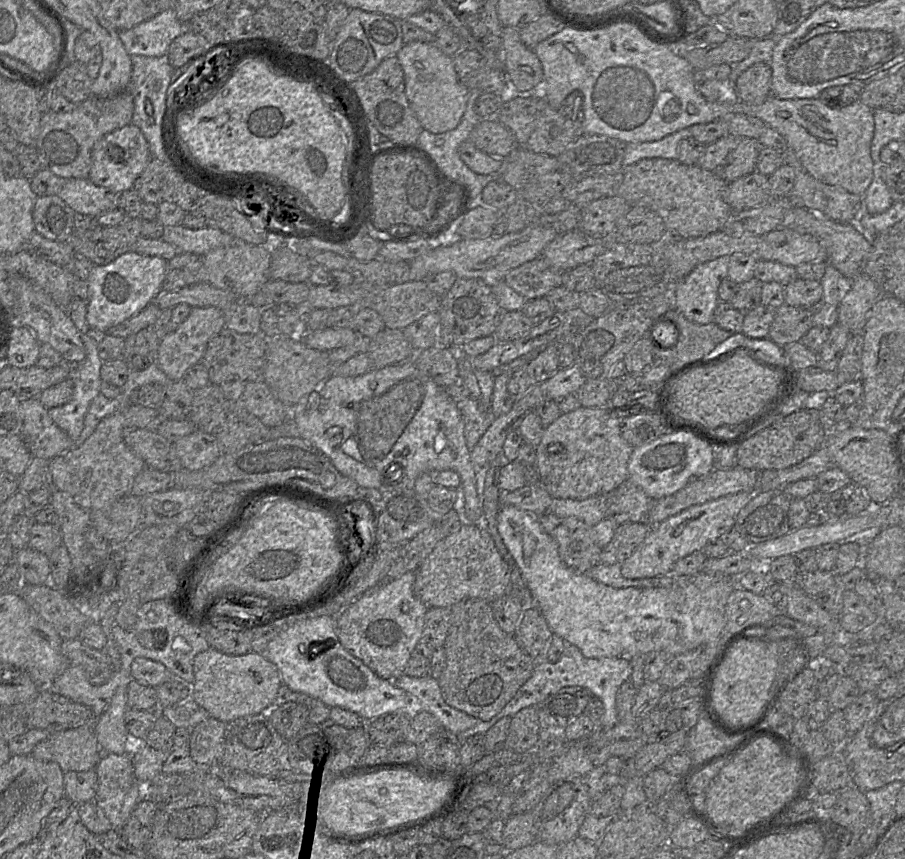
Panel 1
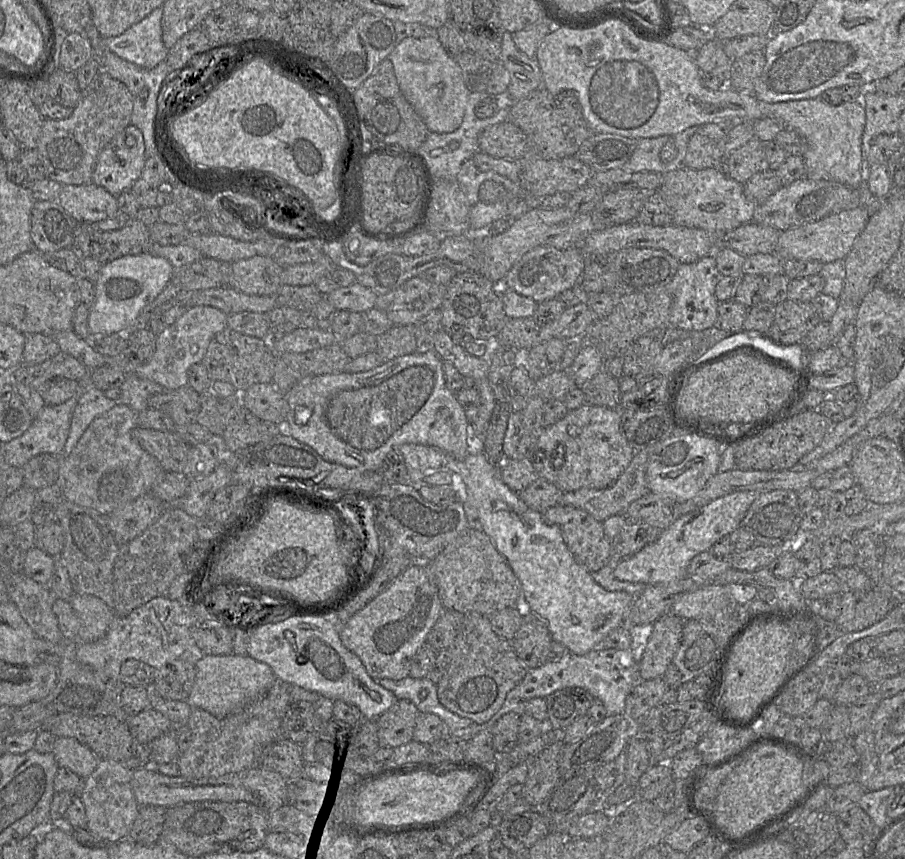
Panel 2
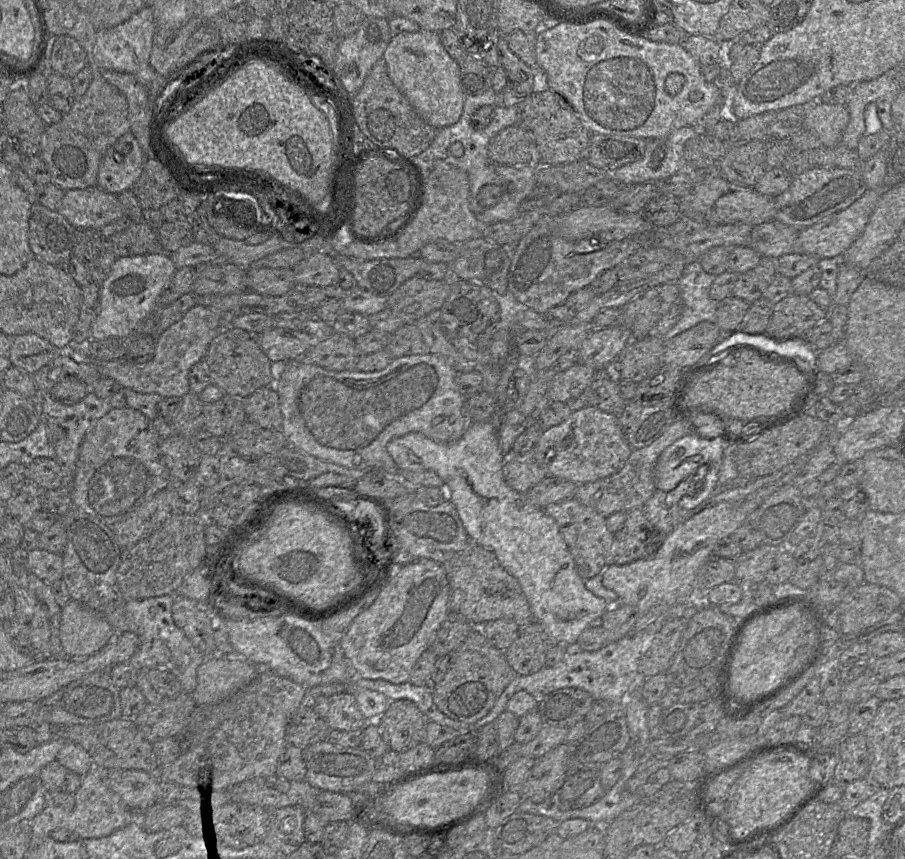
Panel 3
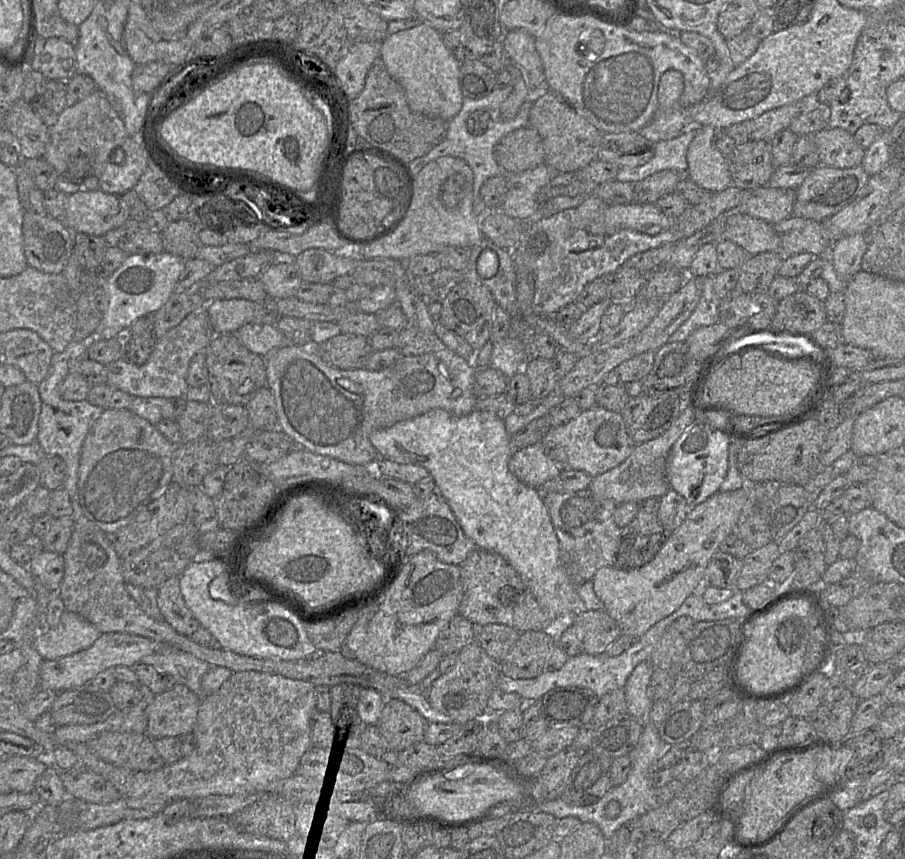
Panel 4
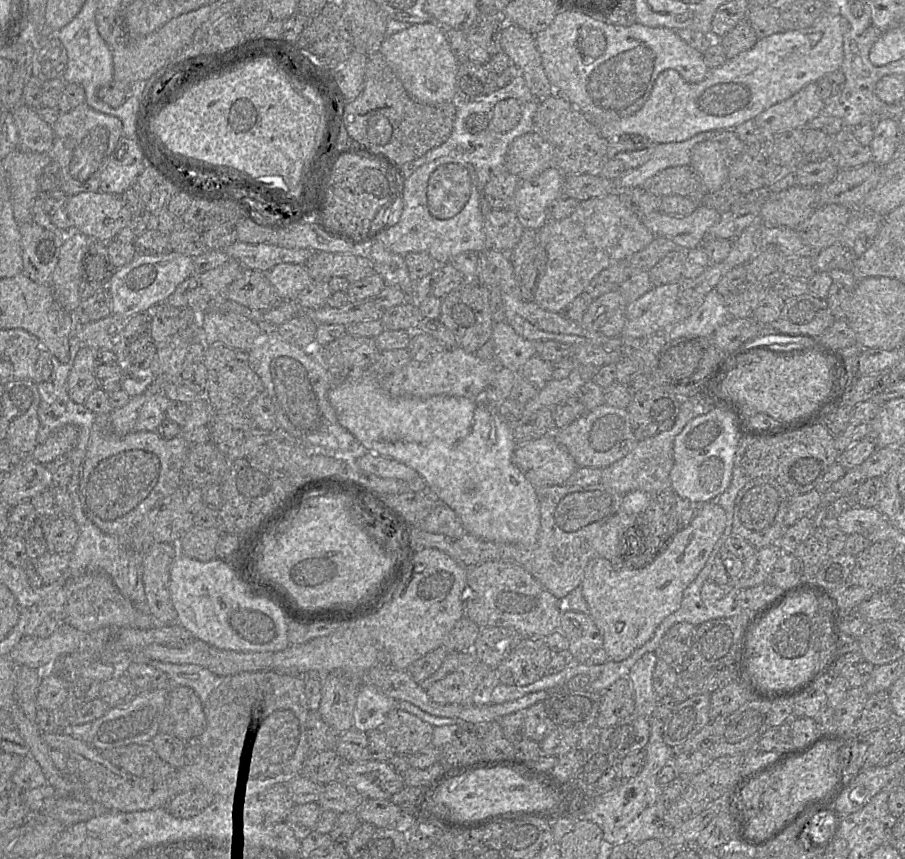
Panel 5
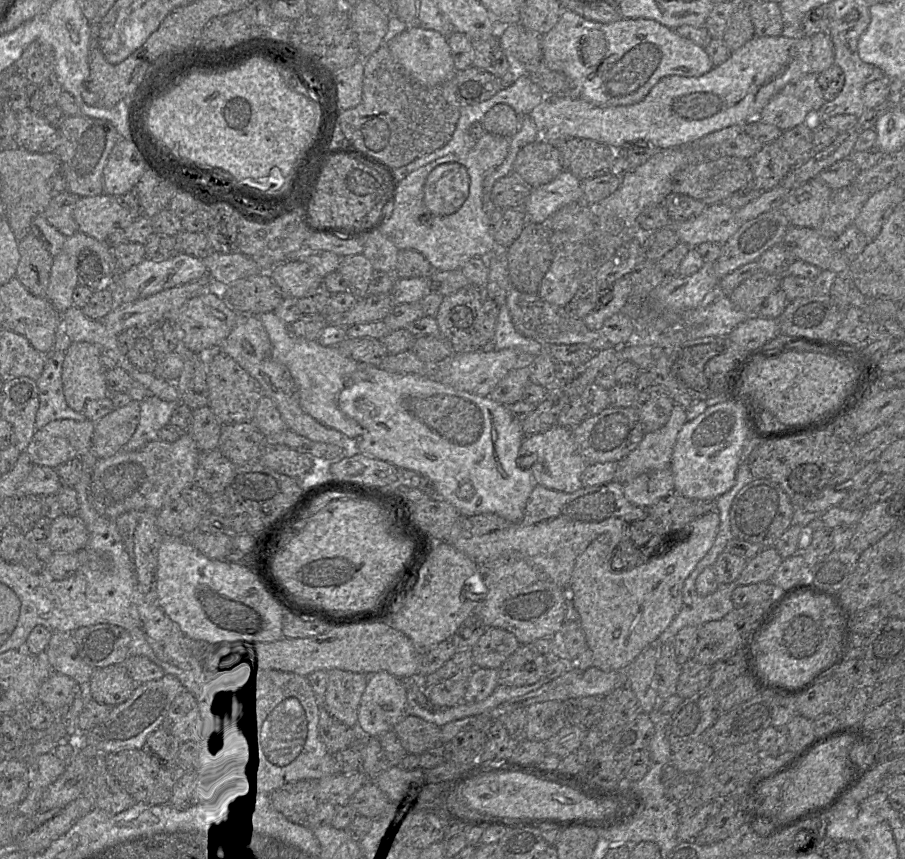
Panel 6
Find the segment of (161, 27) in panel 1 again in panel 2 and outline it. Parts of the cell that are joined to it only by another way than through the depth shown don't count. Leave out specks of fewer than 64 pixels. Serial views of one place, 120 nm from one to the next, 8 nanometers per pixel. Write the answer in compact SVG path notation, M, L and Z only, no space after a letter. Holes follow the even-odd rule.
M157 7L122 34L105 39L105 46L117 56L146 69L152 69L165 61L168 50L162 40L162 7Z

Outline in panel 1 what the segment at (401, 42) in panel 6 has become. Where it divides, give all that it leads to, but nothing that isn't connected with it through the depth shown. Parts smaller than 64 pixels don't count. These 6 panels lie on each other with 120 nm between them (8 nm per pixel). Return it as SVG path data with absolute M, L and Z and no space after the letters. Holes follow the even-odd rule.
M424 42L404 44L395 56L403 70L405 95L423 129L433 134L455 129L466 110L470 90L458 81L452 57Z

